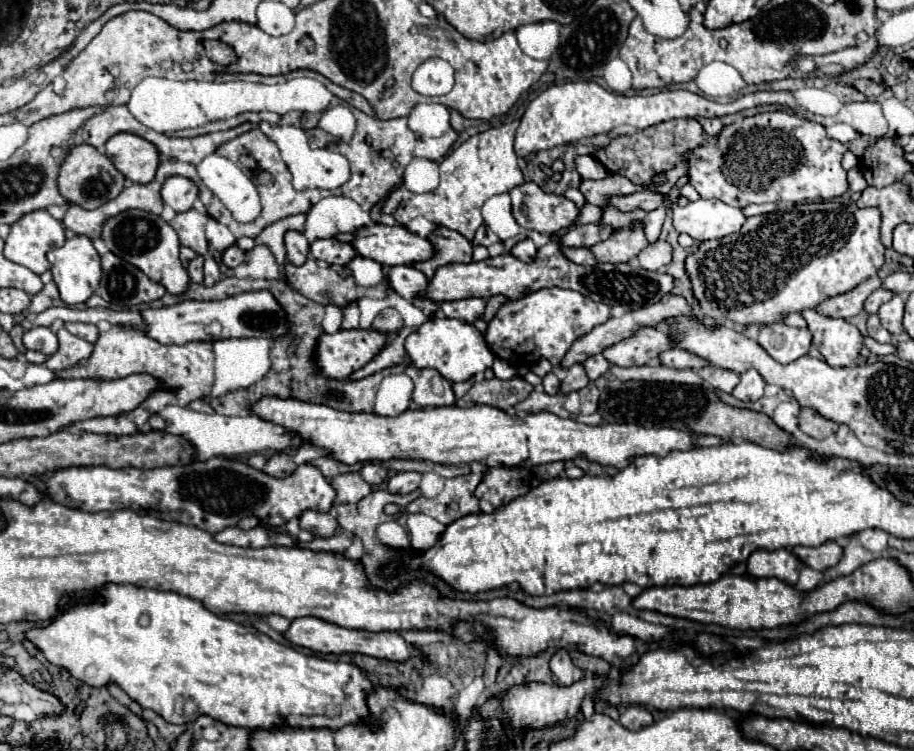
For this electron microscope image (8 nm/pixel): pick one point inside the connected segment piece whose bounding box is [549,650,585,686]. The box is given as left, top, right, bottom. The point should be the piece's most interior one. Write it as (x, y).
(565, 671)

